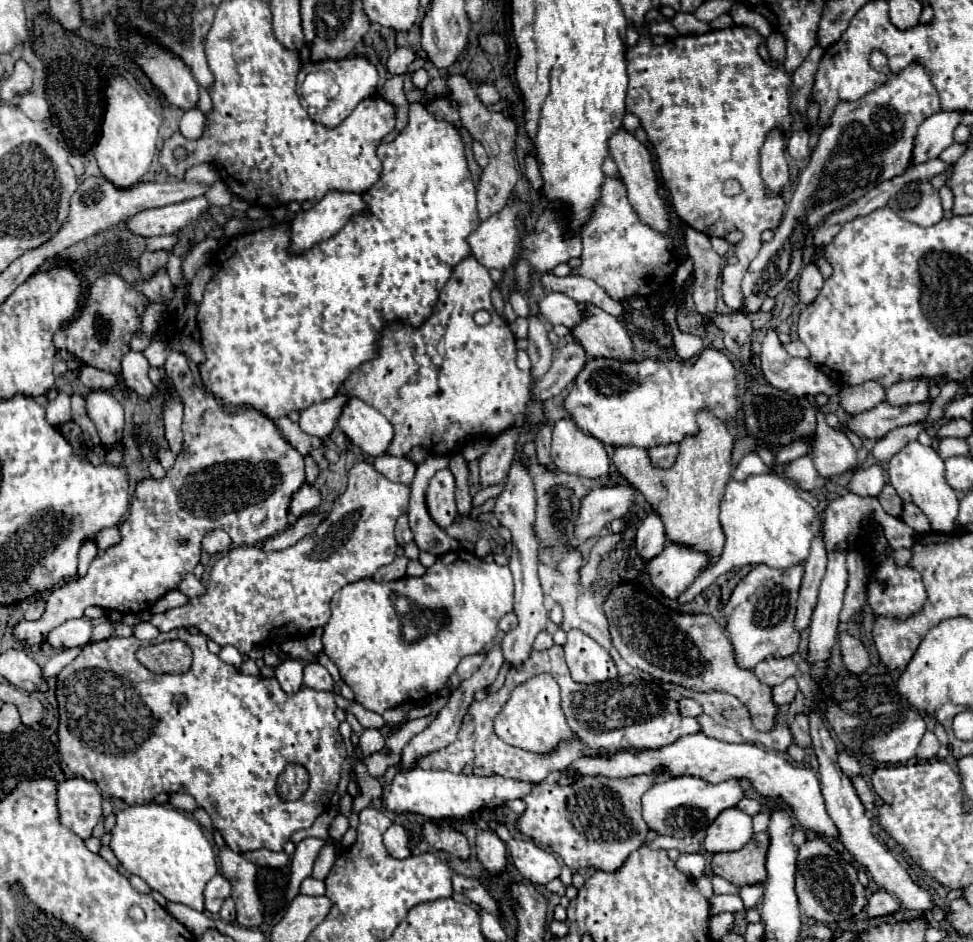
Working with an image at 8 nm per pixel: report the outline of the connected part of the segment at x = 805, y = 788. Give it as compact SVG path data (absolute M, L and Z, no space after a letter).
M702 732L696 734L686 734L682 738L678 738L674 744L662 746L658 750L638 750L638 752L616 752L614 756L606 758L606 756L582 756L576 758L568 768L564 768L558 784L568 786L574 784L576 778L582 776L608 776L608 778L628 778L628 776L638 776L638 774L654 774L658 770L660 776L670 778L670 776L696 776L702 778L710 784L718 784L730 778L746 778L750 780L750 784L756 788L756 792L762 798L774 798L778 802L782 802L784 806L792 808L792 816L796 818L796 822L806 828L806 830L814 830L820 836L826 838L838 838L838 828L834 826L834 822L830 820L826 806L824 806L824 798L820 792L820 784L818 778L812 770L808 768L798 768L794 764L790 764L786 758L782 758L776 752L766 752L762 748L758 748L756 744L748 744L748 742L740 742L740 744L728 744L716 738L710 738Z

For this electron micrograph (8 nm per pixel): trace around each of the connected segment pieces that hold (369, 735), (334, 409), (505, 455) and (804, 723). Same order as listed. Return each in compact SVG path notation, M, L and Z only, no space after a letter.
M372 728L372 730L364 730L364 734L360 736L360 744L358 746L360 746L364 756L370 756L370 754L382 750L384 744L386 744L386 736L380 730Z
M338 392L334 398L312 404L308 410L304 410L300 414L300 428L310 436L326 438L338 424L338 418L340 418L346 402L348 402L348 396Z
M510 428L496 436L480 462L480 486L488 488L506 480L512 460L516 458L518 428Z
M796 714L794 722L790 724L790 730L792 730L792 736L794 736L794 742L802 748L808 748L810 746L810 734L808 734L808 720L804 714Z

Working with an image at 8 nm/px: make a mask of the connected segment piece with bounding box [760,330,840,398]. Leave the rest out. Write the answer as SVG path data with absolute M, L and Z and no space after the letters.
M768 330L766 332L766 338L762 342L762 352L760 352L760 360L762 360L762 372L764 372L764 378L776 386L778 390L786 390L790 392L792 396L798 396L798 398L804 398L804 396L818 396L818 394L826 394L826 396L834 396L838 394L840 386L834 384L828 376L820 374L820 370L816 370L808 360L802 360L802 358L792 358L782 342L778 340L778 334L776 330Z

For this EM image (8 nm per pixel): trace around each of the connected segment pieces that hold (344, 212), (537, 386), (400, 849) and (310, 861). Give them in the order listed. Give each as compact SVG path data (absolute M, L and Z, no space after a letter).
M328 192L308 212L298 212L292 224L292 252L308 250L316 242L332 238L354 214L368 212L362 194Z
M570 342L556 354L550 370L530 384L530 394L538 402L546 402L552 396L558 396L570 382L576 380L578 372L586 364L586 352L580 344Z
M392 824L392 826L384 832L384 844L386 844L388 852L390 852L394 858L408 858L408 856L410 856L408 834L406 834L404 826L400 826L400 824Z
M304 838L300 844L296 844L296 852L294 852L292 860L290 860L292 878L290 878L286 902L290 902L298 894L300 882L312 874L312 866L314 866L314 860L316 860L318 852L328 843L333 843L340 848L340 843L331 838L328 838L328 840L322 840L322 838Z

